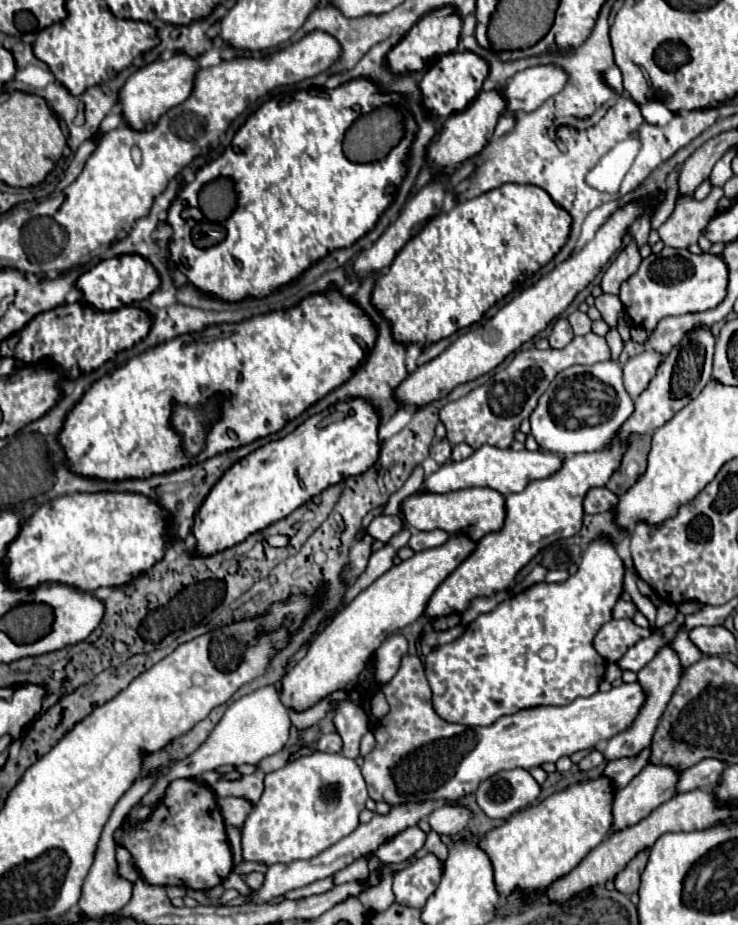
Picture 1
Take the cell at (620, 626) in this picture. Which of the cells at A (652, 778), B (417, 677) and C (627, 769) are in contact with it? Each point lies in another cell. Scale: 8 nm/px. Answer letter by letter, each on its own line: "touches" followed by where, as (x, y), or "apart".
A: apart
B: apart
C: apart

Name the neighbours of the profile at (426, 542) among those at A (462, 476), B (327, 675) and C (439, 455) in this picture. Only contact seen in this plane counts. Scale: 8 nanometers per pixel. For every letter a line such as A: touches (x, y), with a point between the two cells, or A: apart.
A: apart
B: touches (433, 547)
C: apart

